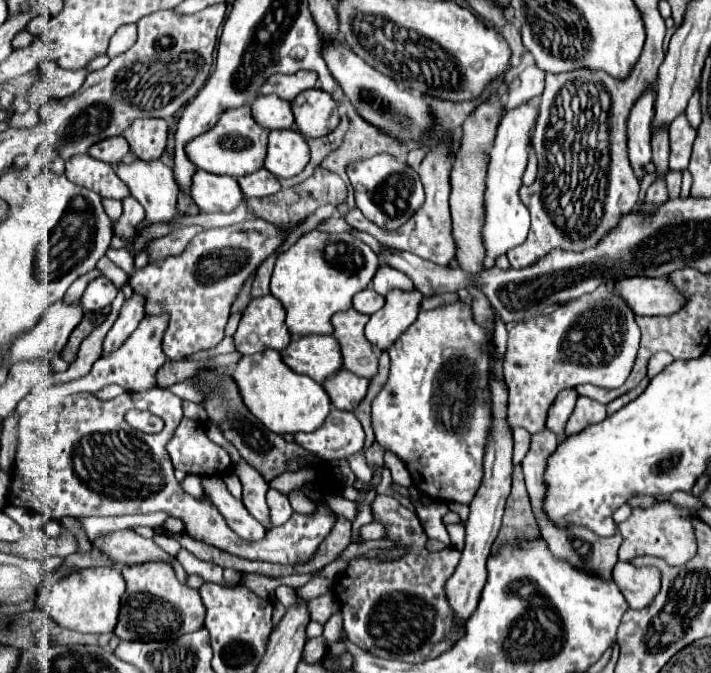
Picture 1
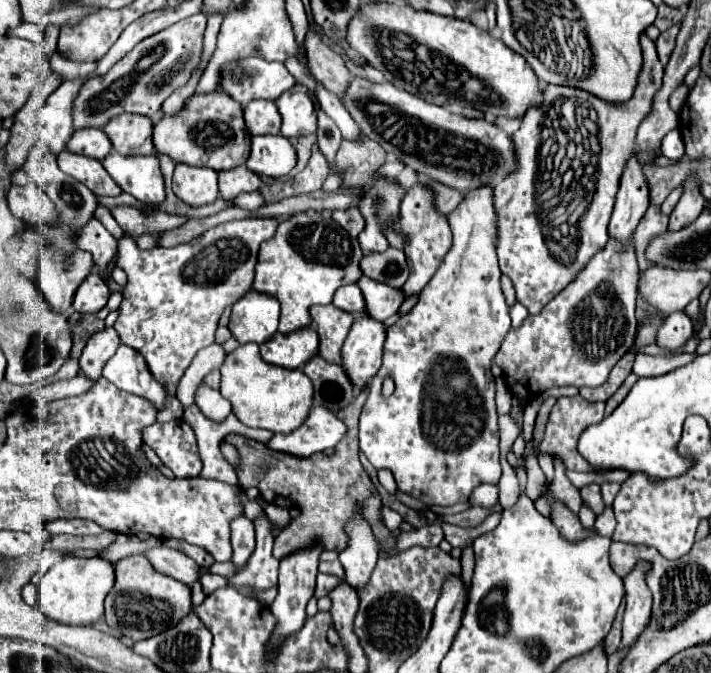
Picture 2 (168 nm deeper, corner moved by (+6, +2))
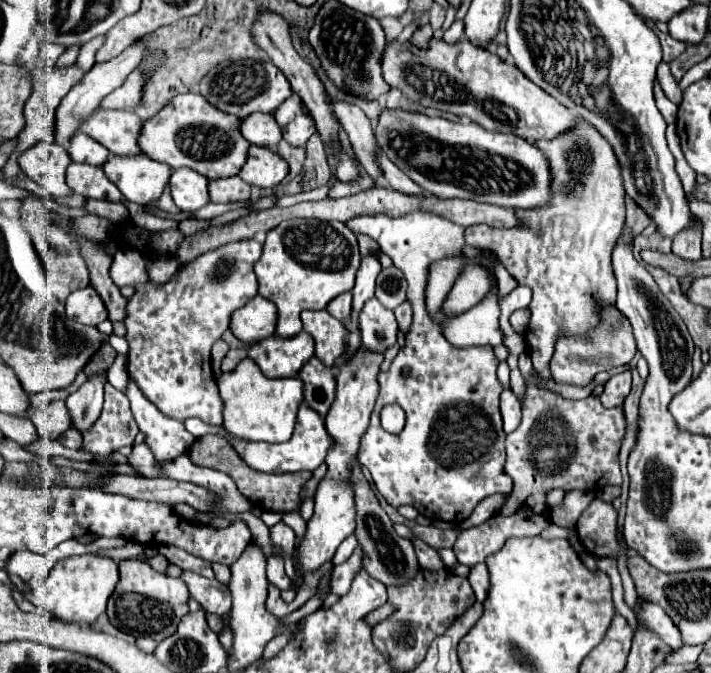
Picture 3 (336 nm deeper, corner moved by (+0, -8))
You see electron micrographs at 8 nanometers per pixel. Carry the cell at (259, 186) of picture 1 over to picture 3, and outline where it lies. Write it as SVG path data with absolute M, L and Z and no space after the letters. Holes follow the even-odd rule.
M237 175L227 179L209 181L209 197L213 203L231 203L251 197L251 185L243 183Z

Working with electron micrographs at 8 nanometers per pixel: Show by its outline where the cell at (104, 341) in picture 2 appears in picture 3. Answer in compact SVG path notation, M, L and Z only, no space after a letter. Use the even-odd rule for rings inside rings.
M97 375L67 397L65 407L69 411L71 427L77 429L79 433L91 427L95 419L99 419L99 411L103 407L103 385L105 385L105 375Z

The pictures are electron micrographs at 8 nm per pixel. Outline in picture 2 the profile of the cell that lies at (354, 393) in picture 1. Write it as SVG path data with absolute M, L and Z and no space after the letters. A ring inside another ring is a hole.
M317 355L303 367L303 371L313 381L315 405L339 411L351 403L353 385L349 385L349 377L345 377L345 369L341 369L341 365L329 363Z

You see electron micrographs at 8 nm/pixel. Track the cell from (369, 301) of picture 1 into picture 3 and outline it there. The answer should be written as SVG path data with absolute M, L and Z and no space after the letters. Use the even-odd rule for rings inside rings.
M343 293L343 295L339 295L339 297L335 297L335 299L331 299L331 303L325 307L333 317L337 317L337 319L347 319L349 317L349 313L351 313L351 293Z

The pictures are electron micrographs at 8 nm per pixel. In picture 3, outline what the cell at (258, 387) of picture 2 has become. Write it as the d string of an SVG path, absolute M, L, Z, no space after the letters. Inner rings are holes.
M245 357L233 371L223 373L219 379L219 397L223 397L223 427L247 441L283 443L291 439L297 409L303 403L303 383L297 377L269 379L263 377L259 367Z

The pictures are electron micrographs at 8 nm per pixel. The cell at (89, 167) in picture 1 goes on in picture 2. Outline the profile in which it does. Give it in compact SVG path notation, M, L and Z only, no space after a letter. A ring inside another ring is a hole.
M63 151L63 153L59 153L57 163L59 163L59 169L63 173L67 173L67 175L75 177L77 181L81 181L83 185L87 185L97 197L101 197L101 195L117 197L123 193L121 187L107 173L103 163L97 159L77 155L71 151Z

